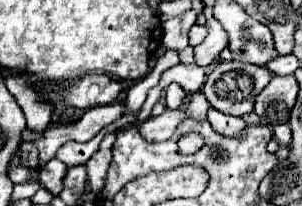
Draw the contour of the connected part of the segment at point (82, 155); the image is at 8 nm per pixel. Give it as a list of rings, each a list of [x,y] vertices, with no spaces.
[[[129,114],[127,118],[119,118],[115,120],[113,124],[105,126],[103,130],[99,130],[89,142],[65,142],[59,150],[57,150],[57,158],[61,162],[65,162],[67,166],[77,166],[77,164],[85,164],[97,150],[99,150],[99,144],[101,140],[107,136],[107,134],[113,134],[117,132],[117,128],[121,128],[121,124],[127,124],[135,118],[135,114]]]

